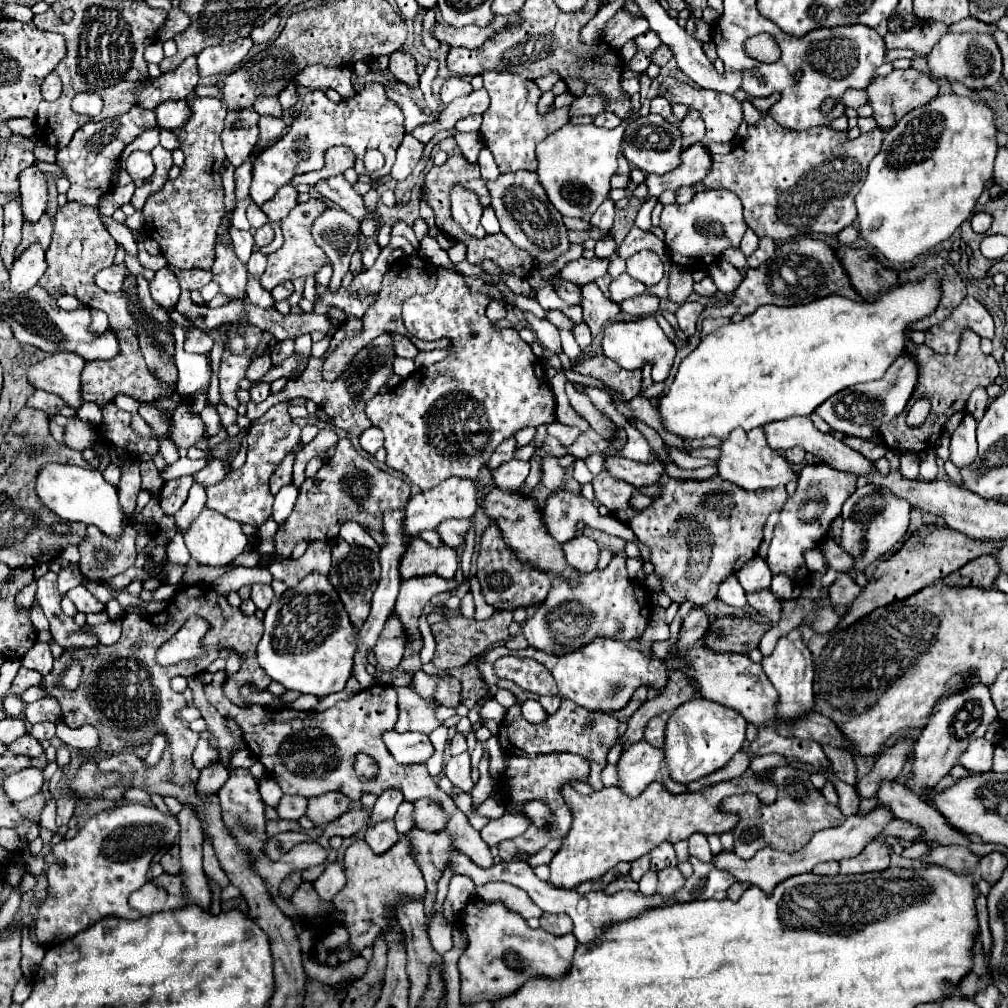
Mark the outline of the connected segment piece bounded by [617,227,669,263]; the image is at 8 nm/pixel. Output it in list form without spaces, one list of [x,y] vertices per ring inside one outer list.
[[[633,227],[633,229],[629,231],[629,235],[625,237],[625,241],[623,241],[623,245],[617,249],[617,253],[627,259],[627,257],[631,257],[633,253],[643,251],[643,249],[655,251],[655,253],[661,257],[663,263],[669,261],[669,253],[667,253],[665,243],[663,243],[659,237],[655,237],[651,231],[643,231],[643,229],[639,229],[639,227]]]

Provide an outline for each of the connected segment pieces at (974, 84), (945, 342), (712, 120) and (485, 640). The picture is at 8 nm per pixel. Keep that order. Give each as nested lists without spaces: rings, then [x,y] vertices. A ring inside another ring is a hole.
[[[947,33],[931,49],[927,59],[929,59],[929,71],[933,73],[935,79],[943,77],[947,81],[961,81],[963,85],[967,85],[969,89],[975,89],[975,91],[995,85],[1001,77],[1001,51],[999,51],[995,39],[991,37],[991,33]]]
[[[967,295],[943,323],[925,331],[925,345],[939,355],[947,355],[947,353],[953,355],[959,347],[959,335],[965,329],[971,329],[979,337],[987,337],[987,339],[993,339],[995,335],[993,317],[971,295]]]
[[[667,79],[661,87],[661,95],[669,99],[669,103],[687,103],[687,107],[701,113],[707,135],[705,141],[731,143],[737,137],[737,129],[743,121],[741,103],[733,95],[713,93],[707,89],[683,85],[675,79]]]
[[[497,609],[485,621],[465,619],[463,615],[459,615],[459,617],[451,617],[447,621],[431,625],[433,637],[437,641],[437,651],[435,651],[435,657],[433,657],[431,663],[437,669],[449,669],[449,667],[463,667],[463,665],[467,665],[475,655],[481,655],[489,645],[499,643],[499,641],[507,641],[509,639],[509,631],[507,629],[509,629],[511,621],[513,621],[513,613]]]

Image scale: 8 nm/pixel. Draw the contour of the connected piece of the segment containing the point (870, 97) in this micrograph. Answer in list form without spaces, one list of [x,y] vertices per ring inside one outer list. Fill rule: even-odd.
[[[893,69],[889,75],[885,77],[875,77],[871,81],[871,85],[867,85],[865,93],[867,93],[867,101],[873,107],[873,117],[877,121],[879,129],[891,129],[897,123],[897,115],[895,113],[909,113],[911,109],[917,109],[925,103],[929,103],[939,91],[937,81],[929,75],[929,73],[921,73],[917,69]]]

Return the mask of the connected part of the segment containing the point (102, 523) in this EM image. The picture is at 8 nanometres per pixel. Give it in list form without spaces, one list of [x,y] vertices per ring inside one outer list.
[[[49,463],[39,471],[37,495],[61,519],[95,525],[115,541],[119,541],[119,537],[123,535],[123,529],[127,525],[127,515],[123,513],[123,509],[119,505],[117,487],[107,483],[99,471],[89,471],[89,469],[75,467],[75,465]]]

